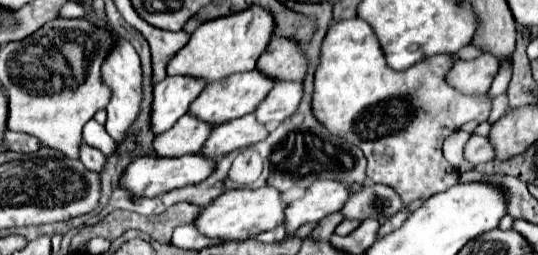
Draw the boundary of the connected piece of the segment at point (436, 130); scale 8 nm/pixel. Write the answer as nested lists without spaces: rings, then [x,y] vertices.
[[[354,17],[348,21],[334,23],[322,45],[320,61],[314,73],[314,93],[312,93],[312,111],[318,123],[322,123],[332,135],[344,137],[348,143],[358,145],[368,161],[368,179],[374,183],[394,187],[400,197],[410,203],[420,197],[430,197],[438,191],[446,191],[458,181],[456,169],[442,155],[442,141],[458,131],[466,121],[486,121],[490,115],[492,101],[486,95],[480,97],[462,97],[458,91],[448,87],[444,81],[446,71],[452,67],[450,55],[436,55],[424,59],[406,71],[392,71],[386,67],[378,39],[368,23]]]

